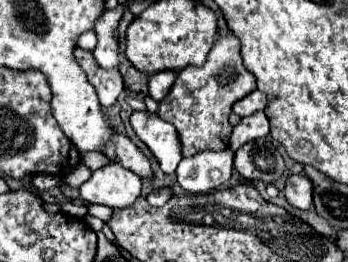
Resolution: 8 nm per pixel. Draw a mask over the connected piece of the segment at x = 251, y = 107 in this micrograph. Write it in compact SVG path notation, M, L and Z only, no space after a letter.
M254 90L250 92L248 96L244 96L242 100L238 100L234 106L232 106L232 112L238 114L240 118L244 116L250 116L258 110L264 110L266 108L266 94L262 94L260 90Z

